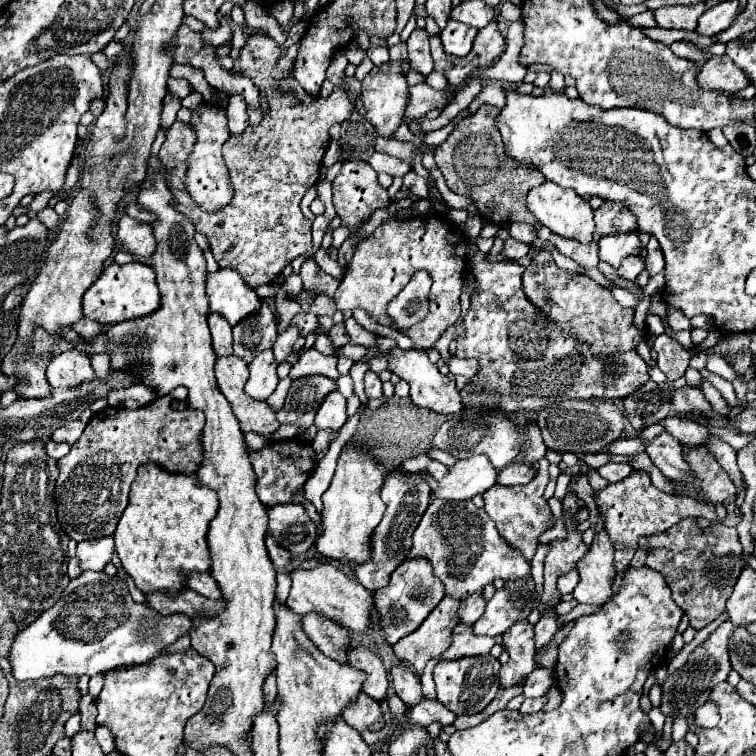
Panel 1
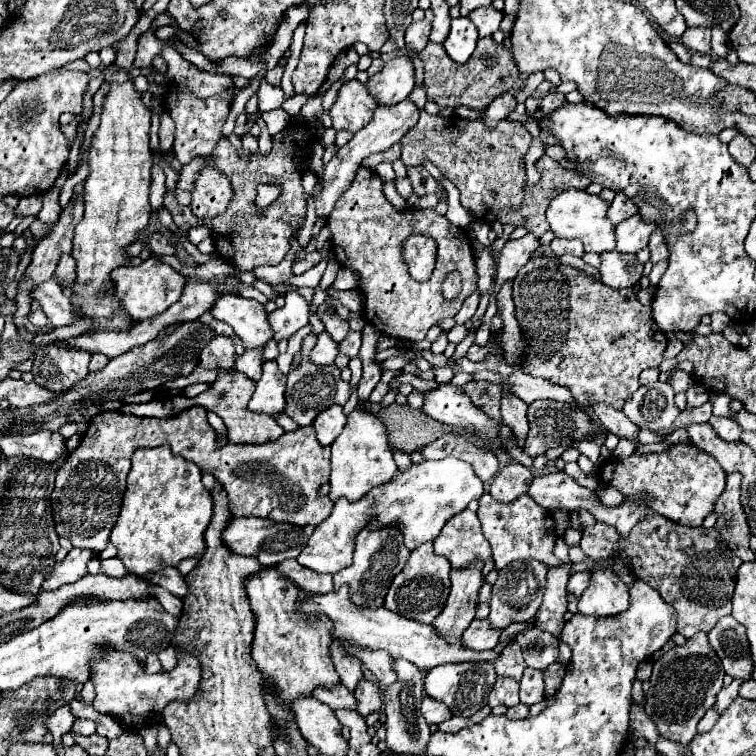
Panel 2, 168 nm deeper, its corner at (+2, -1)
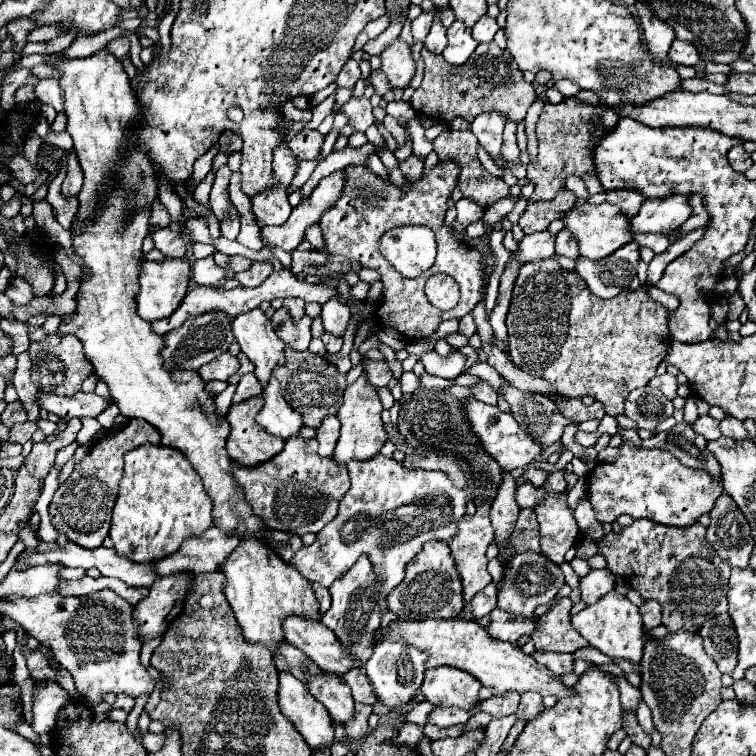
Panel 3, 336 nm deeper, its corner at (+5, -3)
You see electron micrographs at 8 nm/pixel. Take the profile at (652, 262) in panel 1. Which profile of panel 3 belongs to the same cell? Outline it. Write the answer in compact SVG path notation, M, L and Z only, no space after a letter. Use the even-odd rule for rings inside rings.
M693 194L691 196L691 206L693 206L693 214L691 218L681 226L681 236L685 236L687 232L695 230L695 228L701 228L701 226L707 226L707 210L703 208L703 200L699 198L699 194Z

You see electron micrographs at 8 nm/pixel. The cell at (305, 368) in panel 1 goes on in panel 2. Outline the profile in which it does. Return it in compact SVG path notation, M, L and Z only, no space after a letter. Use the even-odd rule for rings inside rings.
M322 332L322 334L318 334L318 340L310 352L310 362L320 364L320 366L328 366L328 364L334 364L336 354L338 354L336 342L330 338L328 332Z

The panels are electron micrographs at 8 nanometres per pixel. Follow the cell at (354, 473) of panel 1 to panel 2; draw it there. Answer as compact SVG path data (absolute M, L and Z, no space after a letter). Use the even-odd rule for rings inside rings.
M358 408L348 416L348 422L342 430L342 434L334 440L332 444L332 474L330 474L330 492L328 498L332 502L336 502L338 498L346 498L348 502L358 502L362 500L374 486L380 486L384 482L390 482L396 474L398 466L394 462L392 450L388 446L388 436L386 436L386 428L384 424L370 412L360 412Z

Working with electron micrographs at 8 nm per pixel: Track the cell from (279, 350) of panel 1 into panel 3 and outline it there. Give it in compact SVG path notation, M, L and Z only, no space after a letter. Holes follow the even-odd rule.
M285 298L283 306L289 310L291 318L295 318L295 320L299 320L305 314L305 302L301 298Z

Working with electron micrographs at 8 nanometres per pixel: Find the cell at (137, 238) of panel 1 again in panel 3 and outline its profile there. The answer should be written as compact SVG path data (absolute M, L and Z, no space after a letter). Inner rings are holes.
M161 228L161 230L153 232L153 240L155 240L155 248L167 258L181 258L187 254L187 250L191 246L189 238L183 240L183 236L179 232L173 232L169 228Z

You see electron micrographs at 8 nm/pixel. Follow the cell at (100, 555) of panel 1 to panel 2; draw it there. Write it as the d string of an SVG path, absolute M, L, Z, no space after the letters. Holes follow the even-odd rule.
M72 548L68 552L68 556L64 558L64 562L56 562L54 570L50 572L50 576L44 580L42 590L56 590L64 584L72 584L78 578L82 578L88 570L88 562L94 556L92 550L84 550L84 548Z

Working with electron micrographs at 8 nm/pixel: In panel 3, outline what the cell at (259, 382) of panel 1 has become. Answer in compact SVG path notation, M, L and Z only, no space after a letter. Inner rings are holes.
M273 376L269 386L263 390L265 406L257 416L257 422L273 436L279 436L283 440L291 436L299 436L299 430L303 428L303 420L299 418L299 412L295 412L281 396L279 382Z

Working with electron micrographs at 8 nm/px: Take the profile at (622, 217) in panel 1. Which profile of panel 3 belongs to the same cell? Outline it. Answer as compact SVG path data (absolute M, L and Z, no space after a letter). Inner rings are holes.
M613 190L613 192L607 192L607 202L619 206L629 216L635 216L639 212L643 200L647 200L647 198L643 194L639 194L639 192L635 192L635 190Z

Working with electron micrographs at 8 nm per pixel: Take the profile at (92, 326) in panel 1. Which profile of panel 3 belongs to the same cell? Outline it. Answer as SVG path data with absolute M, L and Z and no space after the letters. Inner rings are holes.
M15 276L15 278L9 280L9 284L5 288L5 296L13 304L27 304L27 302L31 302L35 298L33 292L31 292L31 286L23 278L19 278L19 276Z

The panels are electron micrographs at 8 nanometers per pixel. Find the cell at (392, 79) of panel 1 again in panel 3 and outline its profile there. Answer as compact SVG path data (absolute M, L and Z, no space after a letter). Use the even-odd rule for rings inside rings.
M395 38L383 52L381 52L381 70L387 74L391 88L407 88L409 80L415 74L415 60L411 56L411 46Z

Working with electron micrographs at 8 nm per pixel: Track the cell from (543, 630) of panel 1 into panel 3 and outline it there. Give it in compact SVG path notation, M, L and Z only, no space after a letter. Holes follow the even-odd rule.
M533 652L533 658L547 666L551 672L563 676L563 674L571 674L573 672L573 654L555 654L555 652Z

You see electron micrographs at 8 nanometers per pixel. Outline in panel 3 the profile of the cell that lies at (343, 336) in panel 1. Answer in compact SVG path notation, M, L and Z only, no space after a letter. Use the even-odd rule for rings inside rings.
M337 298L329 300L327 304L323 304L321 308L321 318L325 324L325 330L335 334L335 336L343 336L351 318L351 308L343 302L339 302Z

